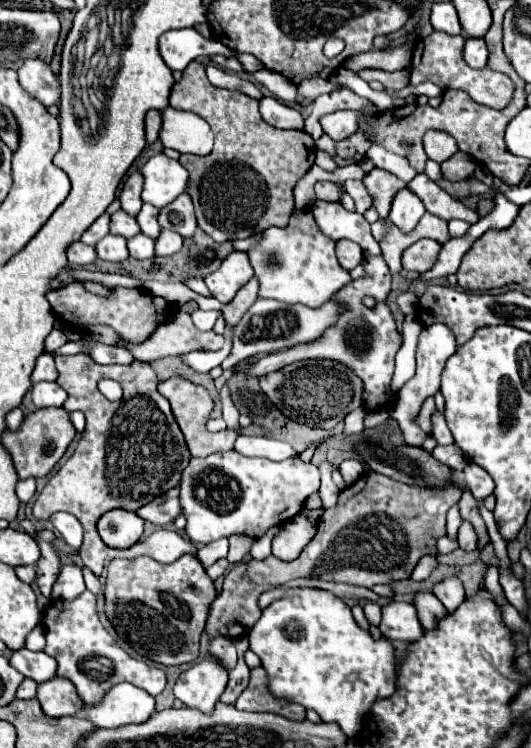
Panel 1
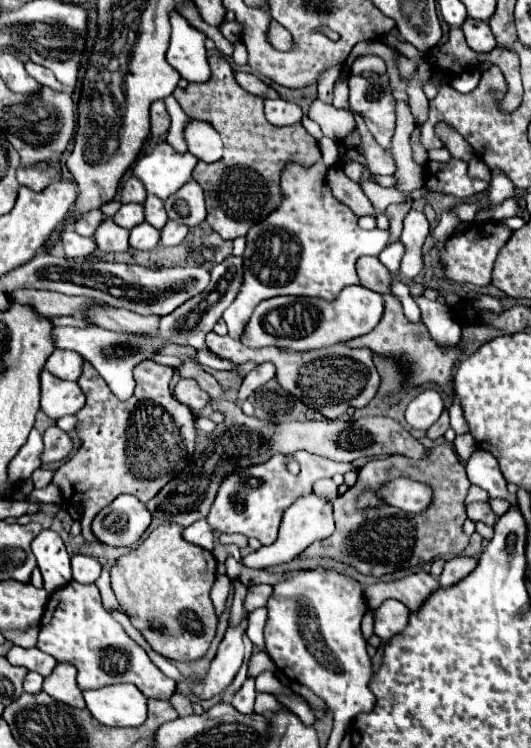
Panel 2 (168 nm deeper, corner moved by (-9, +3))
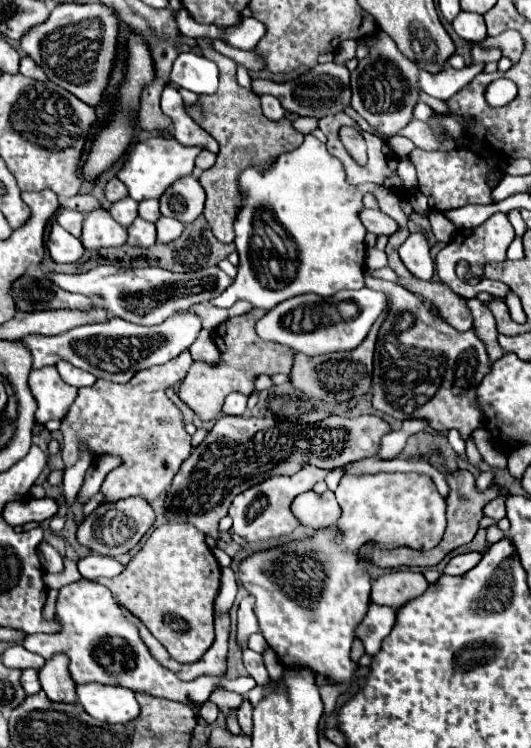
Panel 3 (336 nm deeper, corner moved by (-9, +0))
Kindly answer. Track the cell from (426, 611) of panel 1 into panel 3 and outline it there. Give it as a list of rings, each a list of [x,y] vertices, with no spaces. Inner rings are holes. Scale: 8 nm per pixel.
[[[415,571],[385,573],[373,583],[371,601],[377,605],[389,605],[399,609],[411,599],[423,595],[427,587],[429,583],[423,577],[423,573],[415,573]]]

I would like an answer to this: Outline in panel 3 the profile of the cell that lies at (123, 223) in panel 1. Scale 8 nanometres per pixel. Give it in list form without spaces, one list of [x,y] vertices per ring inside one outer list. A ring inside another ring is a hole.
[[[125,197],[117,203],[113,203],[109,213],[117,223],[121,223],[123,227],[129,227],[137,219],[137,201],[133,201],[131,197]]]

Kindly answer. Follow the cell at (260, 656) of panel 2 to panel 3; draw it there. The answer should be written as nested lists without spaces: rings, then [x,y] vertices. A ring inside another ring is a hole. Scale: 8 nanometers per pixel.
[[[79,579],[75,583],[61,587],[57,597],[55,619],[61,625],[61,631],[57,631],[57,635],[47,635],[47,633],[27,635],[21,645],[27,651],[37,653],[45,659],[51,659],[51,655],[55,653],[65,653],[71,659],[69,673],[77,685],[83,683],[121,685],[135,693],[147,693],[151,697],[163,697],[181,703],[183,699],[191,699],[191,703],[205,703],[215,687],[223,687],[227,691],[235,691],[241,695],[249,693],[255,687],[253,677],[237,677],[231,681],[225,677],[199,677],[189,683],[177,679],[175,673],[161,667],[151,657],[151,653],[147,651],[145,643],[137,633],[137,627],[123,619],[111,591],[107,591],[107,587],[99,583]]]

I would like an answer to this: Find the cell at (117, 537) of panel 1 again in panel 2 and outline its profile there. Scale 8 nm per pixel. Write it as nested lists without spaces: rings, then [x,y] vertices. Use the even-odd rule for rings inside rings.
[[[117,496],[91,522],[91,532],[105,546],[131,546],[151,524],[151,512],[135,496]]]

